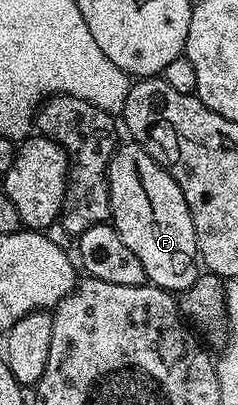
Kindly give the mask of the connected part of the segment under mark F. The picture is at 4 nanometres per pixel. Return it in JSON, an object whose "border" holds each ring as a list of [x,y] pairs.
{"border":[[[127,143],[127,145],[119,144],[114,150],[108,167],[108,187],[110,221],[120,235],[120,239],[124,239],[126,246],[131,249],[132,255],[140,259],[146,272],[147,282],[171,291],[192,287],[200,274],[198,244],[194,220],[188,211],[188,203],[184,203],[184,191],[180,191],[176,179],[172,179],[172,175],[168,175],[168,171],[164,171],[164,167],[160,167],[160,163],[152,159],[152,155],[148,155],[148,151],[144,151],[139,145]]]}

